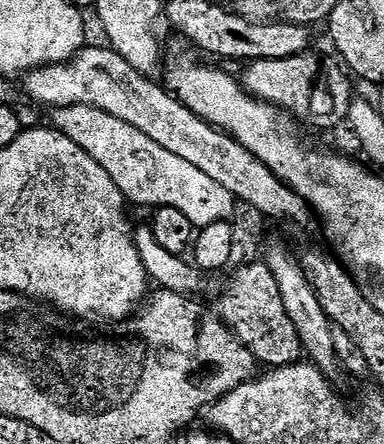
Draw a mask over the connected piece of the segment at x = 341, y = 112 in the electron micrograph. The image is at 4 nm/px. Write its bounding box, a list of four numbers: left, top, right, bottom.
[242,49,354,127]

